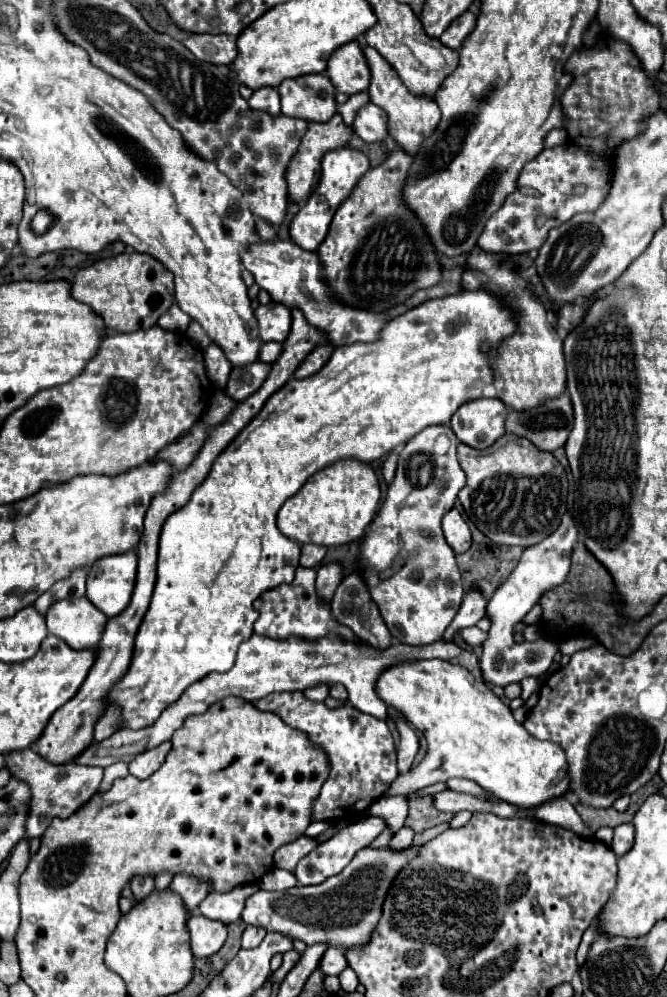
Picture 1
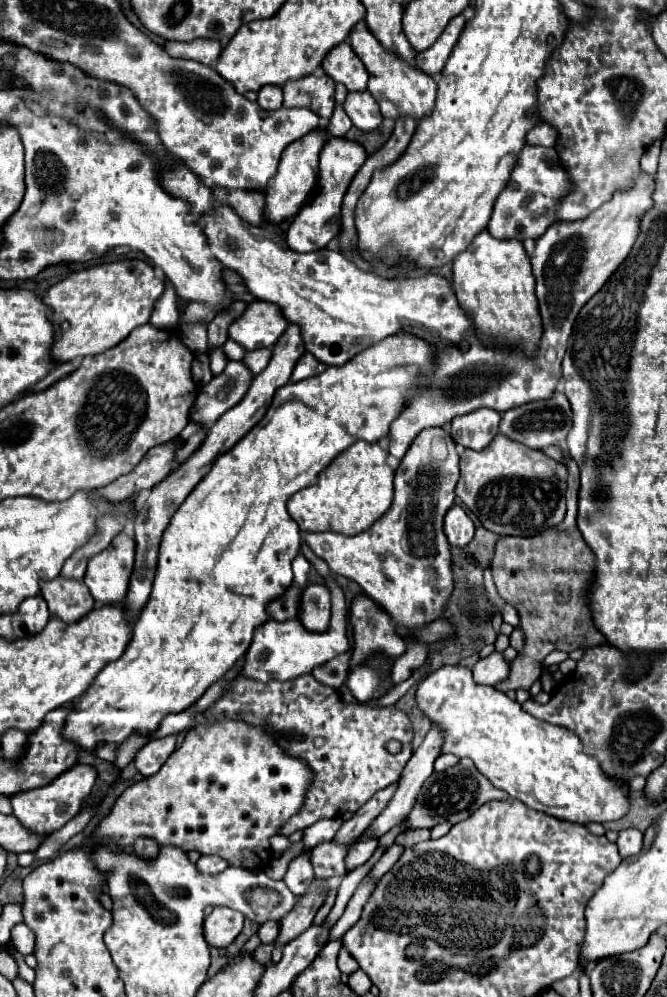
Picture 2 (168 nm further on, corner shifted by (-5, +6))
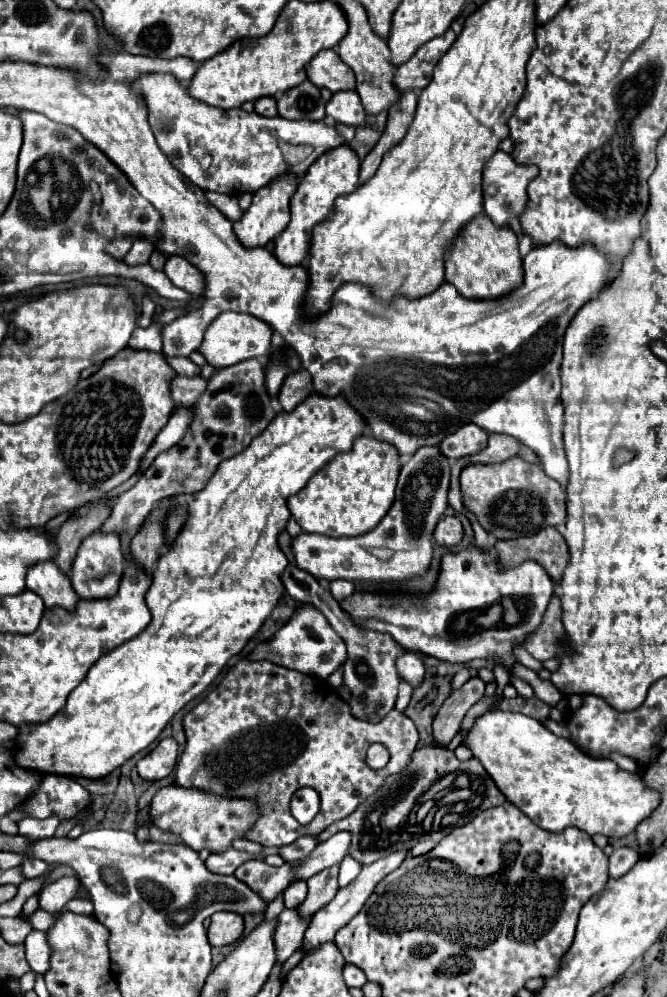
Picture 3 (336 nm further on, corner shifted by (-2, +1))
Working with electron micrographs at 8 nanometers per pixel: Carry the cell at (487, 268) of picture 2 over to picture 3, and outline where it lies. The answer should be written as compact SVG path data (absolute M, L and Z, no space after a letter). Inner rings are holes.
M486 214L476 216L466 224L456 238L452 250L446 252L446 282L470 300L498 300L524 282L522 258L518 252L518 238L512 228L498 228Z

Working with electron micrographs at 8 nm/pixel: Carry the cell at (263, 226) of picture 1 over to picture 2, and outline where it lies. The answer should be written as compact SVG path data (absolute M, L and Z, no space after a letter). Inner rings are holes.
M231 191L229 205L239 217L253 225L263 225L263 193L259 191Z

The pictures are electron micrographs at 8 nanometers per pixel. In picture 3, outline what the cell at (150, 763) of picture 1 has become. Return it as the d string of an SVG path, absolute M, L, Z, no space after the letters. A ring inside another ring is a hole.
M164 738L158 746L138 760L138 774L144 780L162 780L166 778L176 762L179 746L174 738Z

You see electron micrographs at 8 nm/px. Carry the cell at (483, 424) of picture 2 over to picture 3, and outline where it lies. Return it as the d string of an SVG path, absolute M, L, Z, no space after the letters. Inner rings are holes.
M464 424L454 434L446 436L440 442L440 452L446 458L464 458L480 452L488 444L488 432L476 428L476 424Z

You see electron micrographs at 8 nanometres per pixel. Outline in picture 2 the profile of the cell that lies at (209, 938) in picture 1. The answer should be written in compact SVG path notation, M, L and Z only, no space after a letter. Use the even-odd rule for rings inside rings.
M215 907L211 915L205 919L205 941L211 947L227 947L235 941L235 937L243 929L243 913L227 909L227 907Z

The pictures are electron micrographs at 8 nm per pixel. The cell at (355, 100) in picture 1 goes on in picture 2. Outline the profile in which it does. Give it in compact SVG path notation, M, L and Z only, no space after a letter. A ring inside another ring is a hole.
M337 105L335 107L335 111L333 111L333 117L331 117L331 121L329 121L329 125L327 125L327 131L329 131L329 135L333 137L343 137L349 129L351 129L351 119L347 117L347 113L343 111L343 107L341 105Z

